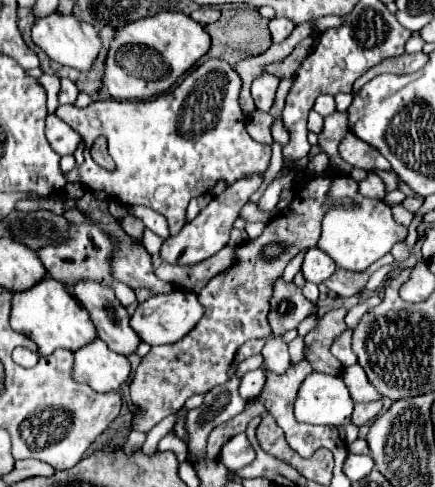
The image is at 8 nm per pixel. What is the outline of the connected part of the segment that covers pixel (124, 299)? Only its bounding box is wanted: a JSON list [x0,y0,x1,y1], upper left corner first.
[114,283,136,307]

